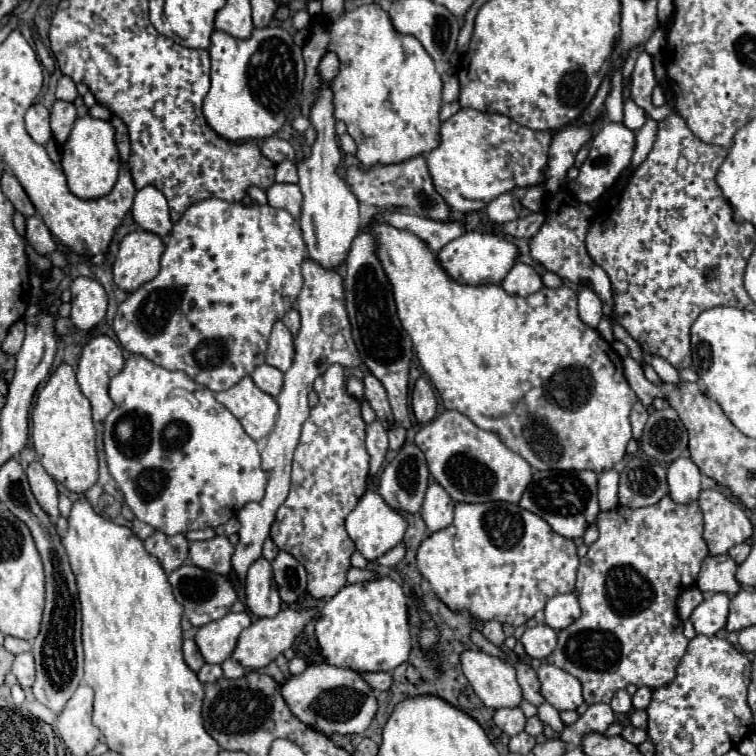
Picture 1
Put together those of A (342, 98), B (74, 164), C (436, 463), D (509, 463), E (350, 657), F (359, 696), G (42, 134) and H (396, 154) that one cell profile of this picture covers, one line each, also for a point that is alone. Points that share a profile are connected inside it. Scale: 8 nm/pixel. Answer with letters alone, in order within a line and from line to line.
A H
B
C D
E
F
G

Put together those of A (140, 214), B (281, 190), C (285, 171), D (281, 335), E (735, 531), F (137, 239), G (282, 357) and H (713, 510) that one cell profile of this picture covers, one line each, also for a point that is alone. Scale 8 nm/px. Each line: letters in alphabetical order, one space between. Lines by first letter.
A
B
C
D G
E H
F

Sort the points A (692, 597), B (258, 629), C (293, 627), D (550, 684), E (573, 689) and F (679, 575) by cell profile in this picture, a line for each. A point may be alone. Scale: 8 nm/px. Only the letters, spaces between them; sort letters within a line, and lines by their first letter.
A
B C
D E
F

